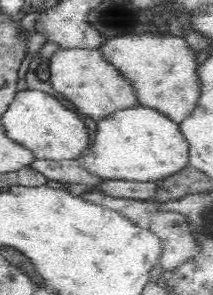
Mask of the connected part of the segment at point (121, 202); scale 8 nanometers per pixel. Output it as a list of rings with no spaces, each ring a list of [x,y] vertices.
[[[81,188],[77,191],[80,192],[81,199],[85,200],[87,203],[94,203],[101,207],[116,211],[123,217],[126,217],[131,223],[134,223],[137,227],[150,231],[160,242],[160,251],[158,253],[159,259],[157,260],[157,264],[160,264],[162,270],[172,271],[179,264],[190,260],[191,256],[195,254],[195,242],[194,239],[191,238],[191,231],[188,230],[187,224],[184,223],[182,215],[174,212],[159,211],[158,203],[150,204],[131,201],[130,199],[117,199],[111,195],[106,195],[98,189]]]

